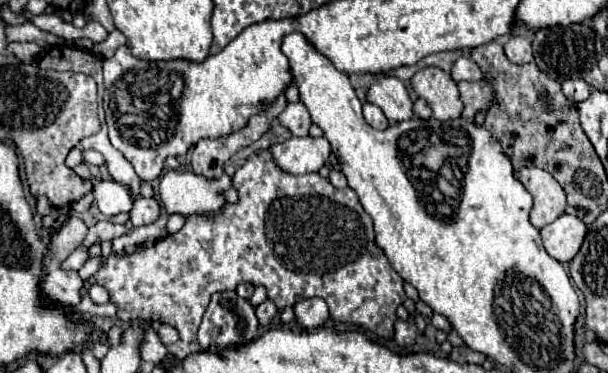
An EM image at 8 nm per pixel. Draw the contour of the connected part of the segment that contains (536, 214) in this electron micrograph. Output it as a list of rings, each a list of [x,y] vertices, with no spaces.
[[[528,167],[528,169],[522,169],[520,173],[516,173],[516,177],[524,183],[524,187],[534,197],[534,207],[530,213],[530,221],[534,227],[542,229],[564,213],[566,193],[548,171]]]

